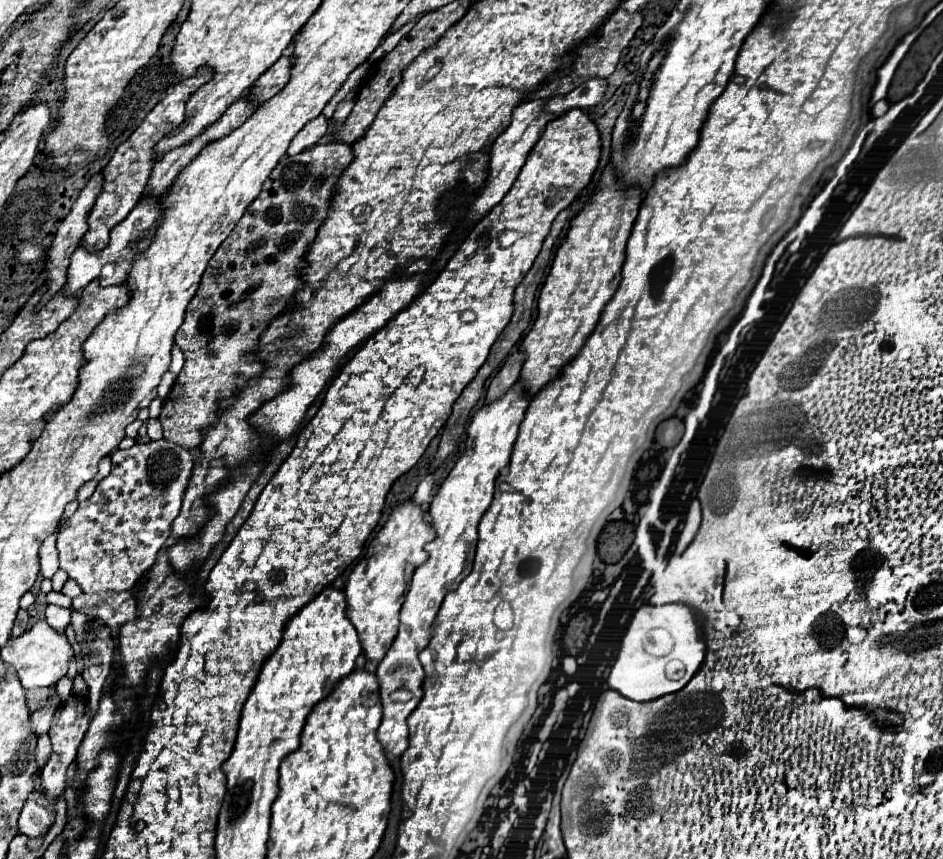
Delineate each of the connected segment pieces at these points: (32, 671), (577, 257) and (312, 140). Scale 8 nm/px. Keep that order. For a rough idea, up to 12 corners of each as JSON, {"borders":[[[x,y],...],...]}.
{"borders":[[[37,621],[1,649],[21,685],[53,687],[75,649]],[[607,167],[519,347],[529,399],[617,291],[639,193]],[[319,115],[291,141],[287,155],[313,147],[327,131],[325,115]]]}

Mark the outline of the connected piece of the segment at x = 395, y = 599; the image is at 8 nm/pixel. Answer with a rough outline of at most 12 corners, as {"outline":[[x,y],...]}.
{"outline":[[405,501],[345,585],[367,661],[399,627],[413,571],[435,531]]}

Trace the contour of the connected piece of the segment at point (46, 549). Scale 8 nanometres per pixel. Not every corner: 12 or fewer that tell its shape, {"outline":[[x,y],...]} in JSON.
{"outline":[[55,535],[39,551],[39,573],[47,579],[59,569]]}

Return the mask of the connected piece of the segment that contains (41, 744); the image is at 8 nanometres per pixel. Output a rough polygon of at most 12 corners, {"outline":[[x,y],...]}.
{"outline":[[47,735],[37,741],[39,771],[51,755],[51,741]]}

